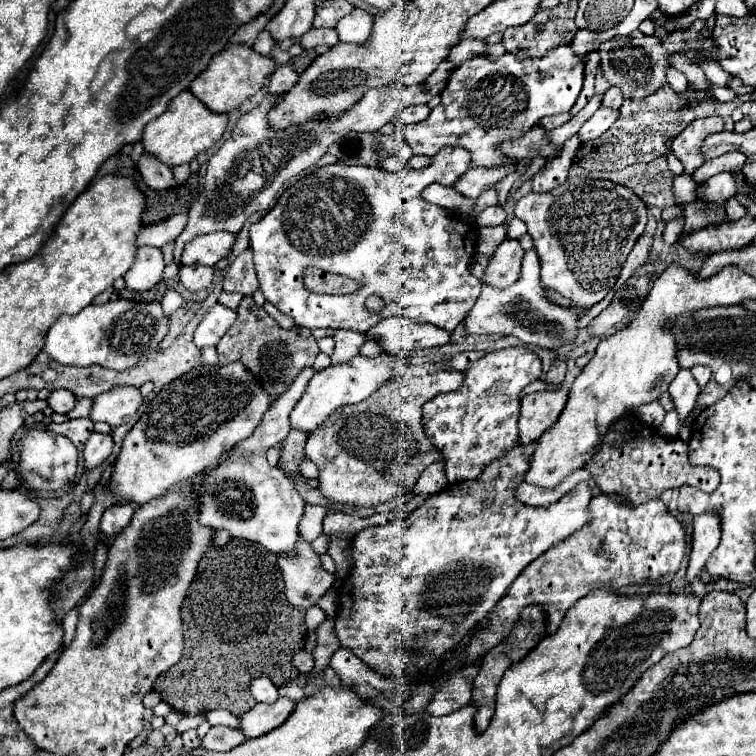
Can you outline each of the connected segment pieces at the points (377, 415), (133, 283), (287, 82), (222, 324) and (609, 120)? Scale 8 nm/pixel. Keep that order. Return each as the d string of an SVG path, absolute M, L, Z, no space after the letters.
M422 363L422 365L408 365L402 371L396 371L388 383L384 383L376 393L356 405L344 405L332 411L328 419L310 433L306 443L308 459L320 469L320 491L326 497L332 497L336 503L344 505L358 505L358 507L376 507L386 503L398 495L410 495L414 483L418 481L420 473L430 465L440 461L442 457L424 435L422 429L422 405L434 399L440 393L454 391L464 383L464 375L460 371L446 371L440 363Z
M140 247L136 251L134 265L124 275L126 287L134 291L148 291L162 279L162 271L164 271L162 251L158 247Z
M288 63L288 65L282 65L278 67L272 77L270 77L270 85L268 85L268 91L274 93L274 95L284 95L288 93L298 81L298 73L294 71L294 67Z
M216 303L206 313L206 317L202 319L202 323L194 331L194 343L196 343L196 347L198 349L208 347L208 345L214 347L222 339L222 335L232 327L232 323L236 321L236 317L238 317L236 309L224 307L222 303Z
M600 107L580 129L580 139L582 141L590 141L600 137L602 133L606 133L612 123L618 119L618 111L610 109L610 107Z

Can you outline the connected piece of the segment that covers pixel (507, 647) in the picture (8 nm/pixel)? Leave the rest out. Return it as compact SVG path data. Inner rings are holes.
M524 607L524 609L520 611L518 621L516 621L514 629L510 631L510 635L508 635L504 641L500 641L496 647L492 647L492 649L484 655L484 659L482 659L482 663L480 663L480 673L478 673L476 679L474 679L474 695L472 695L472 703L474 703L474 707L476 707L476 713L474 713L474 729L476 729L476 733L478 733L478 731L484 731L484 729L488 727L488 721L492 719L496 687L498 687L504 671L506 671L510 665L522 661L524 655L528 655L528 653L538 645L538 641L544 637L544 629L546 629L546 627L544 627L544 613L542 613L542 609L540 609L540 607Z

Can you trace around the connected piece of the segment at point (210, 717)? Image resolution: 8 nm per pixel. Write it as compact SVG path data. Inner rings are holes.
M220 709L208 711L208 713L206 713L206 721L208 721L210 725L226 725L226 727L232 727L232 729L240 729L238 717L232 715L230 711L220 711Z

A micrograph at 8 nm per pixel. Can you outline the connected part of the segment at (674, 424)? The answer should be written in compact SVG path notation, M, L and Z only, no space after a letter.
M670 411L670 413L666 413L666 417L664 417L664 421L660 423L658 431L660 431L664 437L676 439L676 437L678 437L678 427L680 427L678 413L676 413L676 411Z

